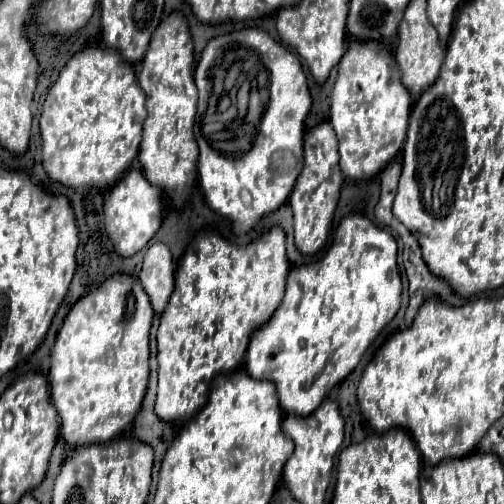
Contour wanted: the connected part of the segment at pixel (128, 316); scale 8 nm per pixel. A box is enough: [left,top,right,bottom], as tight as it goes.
[49,273,153,447]

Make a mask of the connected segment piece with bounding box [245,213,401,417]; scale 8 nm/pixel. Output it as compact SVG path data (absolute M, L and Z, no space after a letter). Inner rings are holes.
M351 213L347 217L343 217L339 221L339 227L335 229L335 235L333 235L333 243L329 247L329 251L325 253L325 257L317 263L311 263L311 265L299 265L299 267L293 267L289 271L289 277L287 277L287 287L285 287L285 295L277 307L277 311L271 315L271 319L267 323L263 323L263 327L257 327L249 339L249 347L247 347L247 373L255 379L269 379L269 381L275 381L277 385L277 393L279 393L279 405L283 411L287 413L293 413L293 415L301 415L301 417L307 417L309 413L313 413L319 403L323 401L323 397L335 387L339 385L359 363L361 355L367 351L367 347L375 341L375 337L379 335L379 331L395 317L395 313L399 311L401 307L401 275L399 275L399 269L397 269L397 243L395 239L383 231L383 228L373 225L373 223L363 213Z

